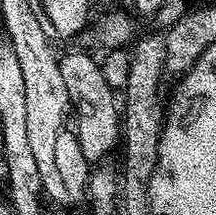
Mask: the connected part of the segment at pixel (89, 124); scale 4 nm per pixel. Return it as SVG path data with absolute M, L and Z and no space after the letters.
M69 53L60 58L63 71L63 83L67 83L67 93L72 116L75 118L75 128L79 145L83 147L83 155L91 163L101 163L113 148L117 149L122 140L123 113L115 91L107 87L104 68L89 53Z

